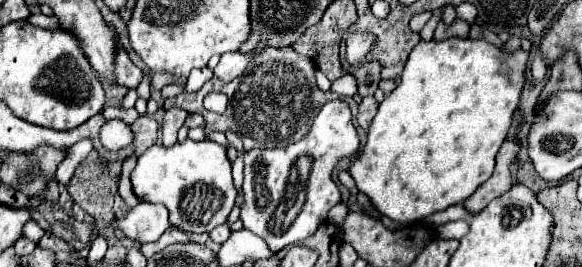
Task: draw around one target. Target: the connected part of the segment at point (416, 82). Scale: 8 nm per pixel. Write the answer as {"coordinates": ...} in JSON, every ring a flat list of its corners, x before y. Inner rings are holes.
{"coordinates":[[485,38,419,42,403,66,397,88,379,104,369,128,367,144,349,168,357,188,371,198,381,214,399,224,413,224,467,200,491,176,495,156,505,142,513,114,519,108,527,62,529,52,505,52]]}

